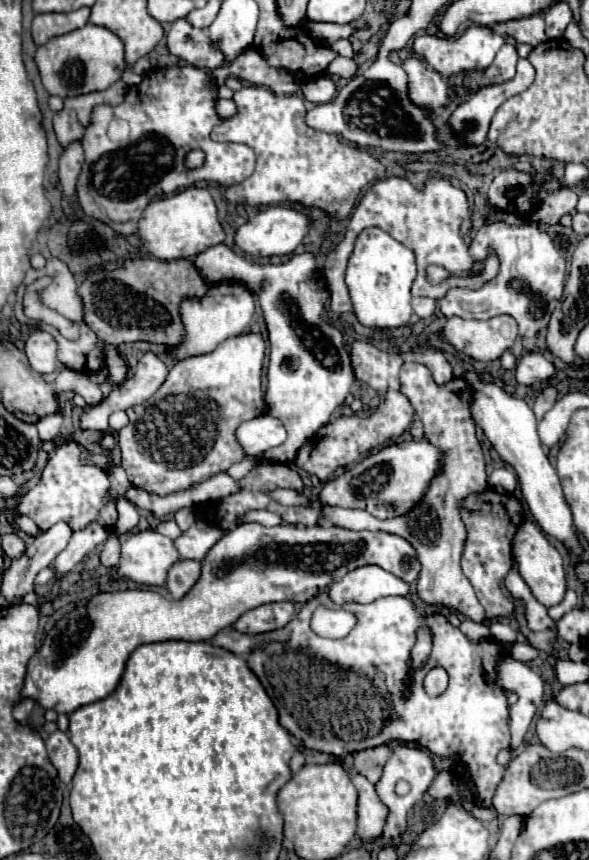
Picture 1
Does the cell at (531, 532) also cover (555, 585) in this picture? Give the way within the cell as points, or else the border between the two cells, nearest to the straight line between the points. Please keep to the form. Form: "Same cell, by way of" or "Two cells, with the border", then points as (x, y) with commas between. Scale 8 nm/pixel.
Same cell, by way of (539, 551), (554, 580)

